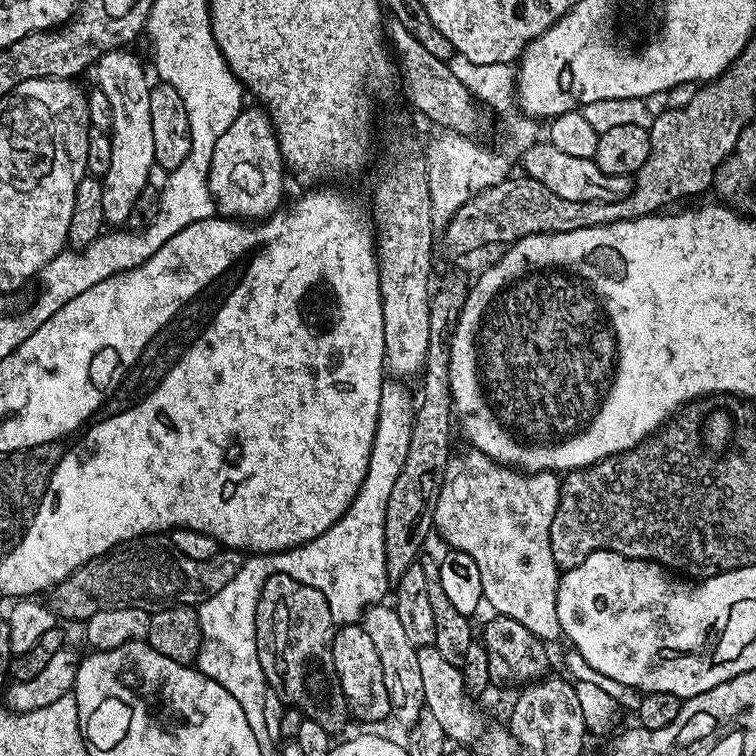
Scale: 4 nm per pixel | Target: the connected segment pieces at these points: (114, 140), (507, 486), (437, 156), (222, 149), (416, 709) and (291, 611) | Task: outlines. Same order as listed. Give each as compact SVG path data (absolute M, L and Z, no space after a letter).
M127 49L104 52L94 65L92 75L109 108L111 127L110 168L101 177L102 212L105 223L112 228L123 227L132 217L134 202L142 189L149 185L150 172L155 167L154 139L150 117L150 89L146 74L139 60Z
M469 447L468 452L458 451L448 461L445 480L438 494L435 531L440 531L449 549L470 554L482 577L483 603L489 604L498 616L509 616L514 622L522 622L530 634L540 640L560 640L562 633L558 622L558 586L561 569L550 554L550 522L554 522L554 510L558 510L561 477L555 472L532 470L525 474L507 464L497 464L485 452Z
M446 130L438 134L440 135L423 145L427 162L428 192L433 211L448 218L482 190L506 180L508 170L502 167L504 160L500 155L478 144L467 133Z
M245 107L238 118L226 126L226 134L222 134L222 138L218 138L218 146L214 146L208 175L216 212L241 222L256 222L271 216L281 207L280 195L284 192L286 165L276 141L276 131L263 107L255 107Z
M381 602L365 608L362 615L362 626L366 634L374 642L374 650L378 650L378 658L382 666L382 678L386 682L386 690L390 698L392 716L400 719L405 726L418 722L419 714L425 709L424 695L422 694L422 673L418 667L416 648L406 638L406 629L398 618L395 607Z
M274 574L266 578L257 602L256 630L258 662L262 664L269 685L279 691L285 705L296 708L307 719L318 722L330 734L335 733L339 724L350 720L348 699L345 698L340 680L336 676L332 657L332 643L336 637L337 625L332 622L326 598L317 588L298 582L286 574Z

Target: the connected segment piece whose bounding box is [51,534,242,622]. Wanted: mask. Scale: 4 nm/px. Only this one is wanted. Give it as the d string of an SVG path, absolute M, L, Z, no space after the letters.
M149 534L128 540L106 554L74 570L51 593L51 603L61 617L86 622L102 610L115 608L173 608L175 604L199 606L237 574L242 556L236 550L217 550L212 558L195 561L178 554L164 534Z

